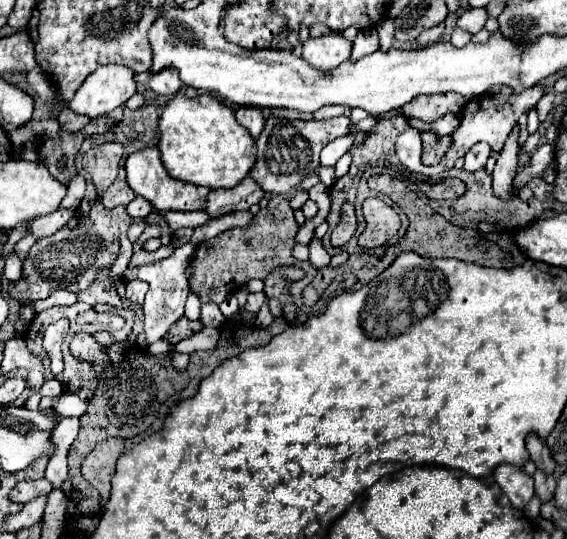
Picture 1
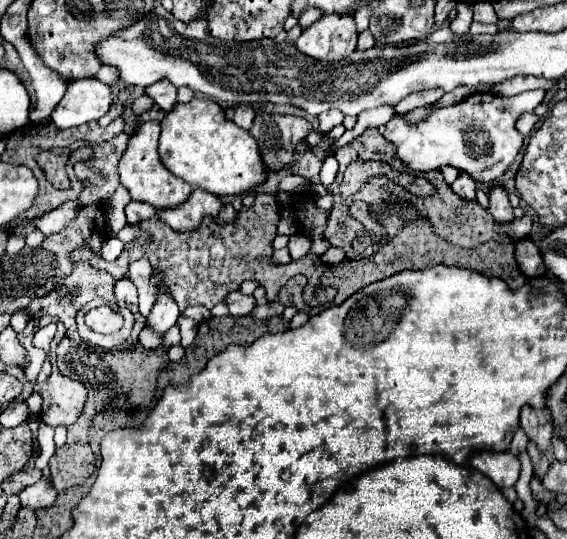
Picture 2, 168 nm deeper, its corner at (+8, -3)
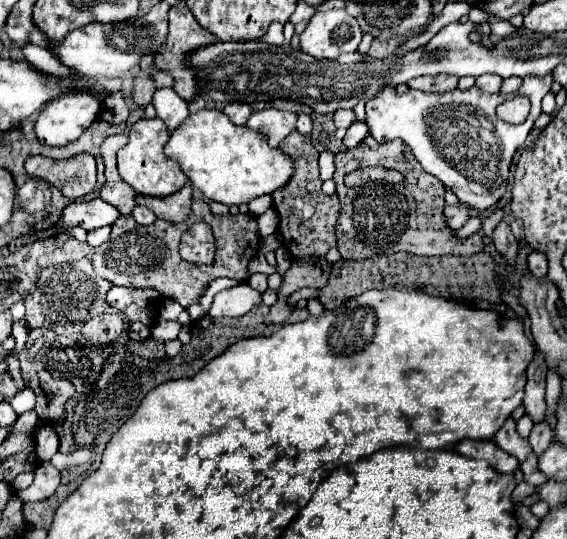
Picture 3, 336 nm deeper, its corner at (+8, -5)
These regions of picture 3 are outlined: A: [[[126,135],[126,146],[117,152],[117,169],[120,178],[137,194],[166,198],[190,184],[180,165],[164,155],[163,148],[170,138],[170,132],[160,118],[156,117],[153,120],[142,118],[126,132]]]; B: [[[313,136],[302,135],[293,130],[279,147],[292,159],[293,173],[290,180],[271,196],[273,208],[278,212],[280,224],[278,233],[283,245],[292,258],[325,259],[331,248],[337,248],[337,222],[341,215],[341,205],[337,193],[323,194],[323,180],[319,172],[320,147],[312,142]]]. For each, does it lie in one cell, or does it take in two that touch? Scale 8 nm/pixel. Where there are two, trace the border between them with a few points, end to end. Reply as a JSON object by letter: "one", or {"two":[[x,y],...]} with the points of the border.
{"A":"one","B":"one"}

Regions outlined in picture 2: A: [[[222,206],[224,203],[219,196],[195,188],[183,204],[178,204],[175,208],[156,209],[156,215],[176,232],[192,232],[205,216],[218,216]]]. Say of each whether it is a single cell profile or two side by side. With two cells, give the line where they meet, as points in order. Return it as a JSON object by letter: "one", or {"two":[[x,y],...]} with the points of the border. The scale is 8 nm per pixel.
{"A":"one"}

